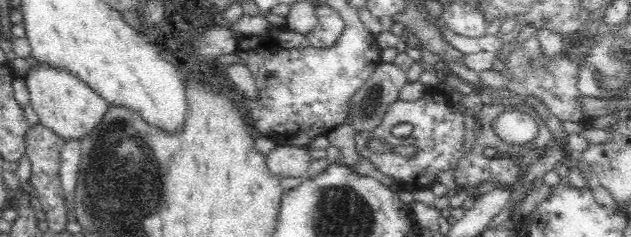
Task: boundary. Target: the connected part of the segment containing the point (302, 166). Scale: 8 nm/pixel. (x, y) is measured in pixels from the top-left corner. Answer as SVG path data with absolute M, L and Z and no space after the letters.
M279 145L265 154L267 168L280 177L308 177L309 161L312 160L308 149L308 147Z

